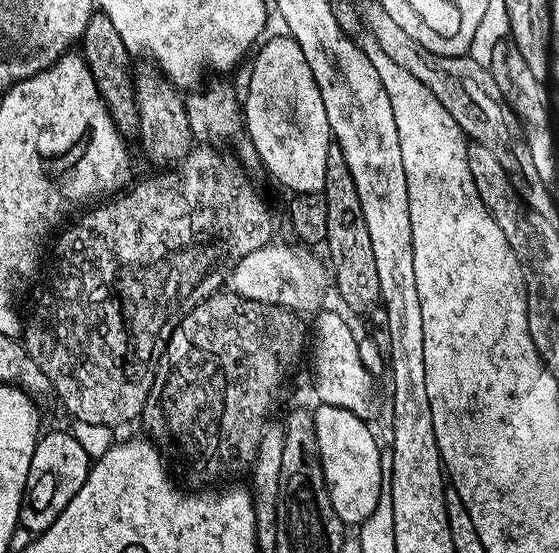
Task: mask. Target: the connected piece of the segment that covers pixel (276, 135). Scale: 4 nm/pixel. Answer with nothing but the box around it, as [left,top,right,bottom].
[241,36,333,194]

